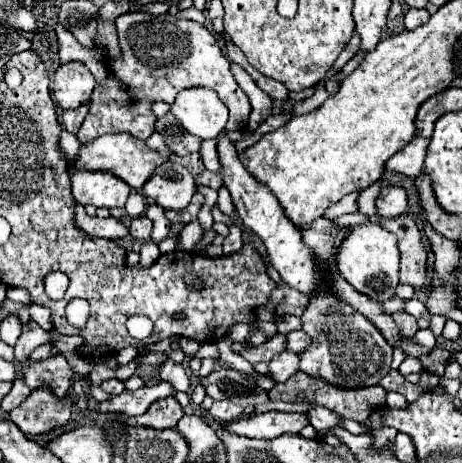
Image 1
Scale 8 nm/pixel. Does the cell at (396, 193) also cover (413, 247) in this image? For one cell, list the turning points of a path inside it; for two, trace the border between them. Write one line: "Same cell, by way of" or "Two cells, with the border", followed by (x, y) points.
Two cells, with the border (378, 218), (390, 219), (397, 218), (401, 215), (405, 215)

